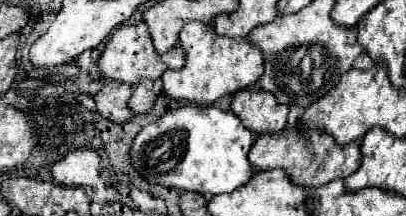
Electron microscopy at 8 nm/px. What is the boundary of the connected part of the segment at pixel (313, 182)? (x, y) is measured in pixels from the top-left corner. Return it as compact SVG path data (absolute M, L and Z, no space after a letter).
M288 126L279 133L257 137L249 151L249 163L255 167L255 171L283 169L287 171L293 185L303 185L305 189L321 187L329 181L349 177L353 171L357 171L359 161L361 155L357 151L357 143L337 145L329 135L321 135L316 129L297 130L295 127Z

